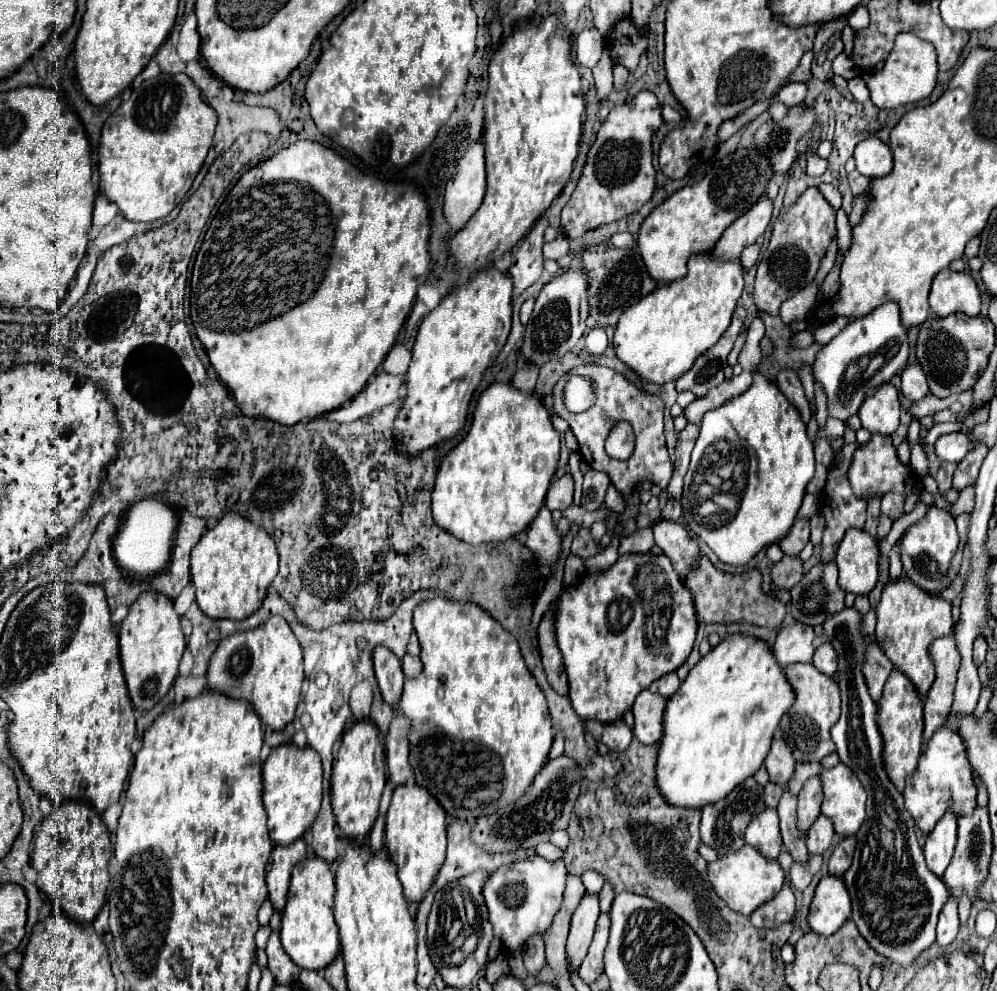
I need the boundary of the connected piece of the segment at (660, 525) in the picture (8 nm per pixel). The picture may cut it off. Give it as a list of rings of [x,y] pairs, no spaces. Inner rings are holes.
[[[657,521],[657,525],[653,525],[653,535],[655,545],[659,545],[661,551],[671,559],[673,569],[685,577],[695,563],[695,555],[699,553],[697,543],[687,529],[673,521]]]

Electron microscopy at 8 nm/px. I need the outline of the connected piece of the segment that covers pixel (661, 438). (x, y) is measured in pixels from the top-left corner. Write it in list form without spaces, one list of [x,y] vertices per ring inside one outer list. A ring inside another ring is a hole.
[[[595,363],[575,367],[573,371],[569,371],[569,375],[585,375],[585,377],[591,377],[597,383],[597,403],[585,413],[571,413],[565,407],[563,389],[565,389],[565,383],[567,383],[567,375],[563,375],[557,381],[555,389],[553,389],[555,413],[569,421],[569,425],[571,425],[571,429],[573,429],[577,441],[579,441],[581,457],[593,469],[601,469],[601,471],[609,473],[611,483],[615,485],[617,493],[623,495],[623,497],[627,497],[643,481],[649,481],[649,483],[657,485],[659,489],[665,489],[669,485],[669,479],[671,479],[671,473],[673,473],[673,465],[671,465],[671,459],[669,459],[669,453],[667,453],[667,447],[665,447],[665,433],[663,433],[663,429],[665,429],[665,425],[663,425],[665,405],[663,405],[663,399],[653,395],[653,393],[641,391],[633,381],[629,381],[621,373],[617,373],[617,371],[609,369],[609,367],[595,365]],[[615,421],[629,421],[633,431],[635,431],[635,451],[625,463],[611,459],[605,453],[605,449],[603,449],[605,437],[609,433],[609,427]]]

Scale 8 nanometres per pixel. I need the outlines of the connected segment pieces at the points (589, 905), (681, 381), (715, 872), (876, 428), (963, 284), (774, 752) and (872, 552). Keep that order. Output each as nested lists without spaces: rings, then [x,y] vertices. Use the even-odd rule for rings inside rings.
[[[585,893],[573,913],[569,939],[567,939],[567,953],[569,953],[567,959],[569,959],[571,967],[581,965],[583,957],[587,955],[587,949],[593,939],[597,917],[599,917],[599,895]]]
[[[739,305],[733,313],[731,325],[727,329],[725,335],[721,335],[721,341],[717,341],[717,345],[713,345],[705,355],[701,355],[695,363],[693,369],[689,369],[689,373],[683,373],[677,379],[677,391],[693,391],[697,397],[703,397],[709,389],[717,387],[725,377],[723,377],[723,369],[727,365],[727,355],[733,349],[733,343],[737,339],[739,329],[745,323],[745,309]]]
[[[743,845],[737,853],[719,857],[717,861],[709,863],[709,881],[717,895],[735,911],[743,915],[751,915],[757,907],[765,905],[765,901],[771,901],[785,883],[785,873],[781,869],[781,863],[777,859],[761,857],[757,849],[751,845]]]
[[[891,383],[881,385],[873,397],[865,399],[859,409],[861,425],[871,433],[891,435],[899,425],[899,395]]]
[[[945,269],[933,279],[929,305],[939,317],[947,317],[949,313],[977,317],[981,313],[981,293],[969,273]]]
[[[775,739],[773,747],[765,759],[765,767],[769,771],[769,779],[781,787],[785,787],[793,773],[795,773],[795,761],[791,755],[791,749],[783,739]]]
[[[847,529],[835,557],[841,589],[855,595],[869,593],[877,583],[877,559],[875,539],[867,531]]]

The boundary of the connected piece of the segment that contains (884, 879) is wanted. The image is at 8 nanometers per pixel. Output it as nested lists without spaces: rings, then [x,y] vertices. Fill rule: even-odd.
[[[843,607],[837,613],[829,613],[829,617],[825,617],[825,621],[821,625],[823,637],[837,649],[837,657],[839,657],[837,685],[839,685],[841,699],[843,699],[843,711],[841,711],[839,721],[831,729],[831,737],[833,737],[833,743],[837,745],[837,753],[839,753],[841,763],[845,763],[849,769],[853,769],[853,773],[859,777],[859,781],[863,783],[863,787],[869,795],[867,819],[861,825],[861,829],[857,831],[857,849],[853,855],[853,865],[843,875],[843,881],[849,889],[851,903],[853,903],[851,919],[855,921],[855,925],[857,925],[859,933],[865,937],[865,941],[869,945],[873,945],[873,949],[877,953],[881,953],[881,957],[889,959],[891,963],[897,963],[901,967],[911,967],[913,961],[935,943],[937,917],[939,917],[945,901],[949,899],[949,893],[945,891],[943,881],[927,869],[923,851],[921,851],[917,837],[915,837],[915,821],[909,815],[909,811],[905,809],[903,795],[889,781],[885,765],[883,765],[883,737],[879,733],[879,725],[877,725],[877,703],[869,697],[865,677],[861,673],[861,661],[865,661],[865,649],[869,649],[869,645],[881,645],[881,643],[877,643],[875,635],[863,635],[861,623],[863,623],[863,615],[855,607]]]

